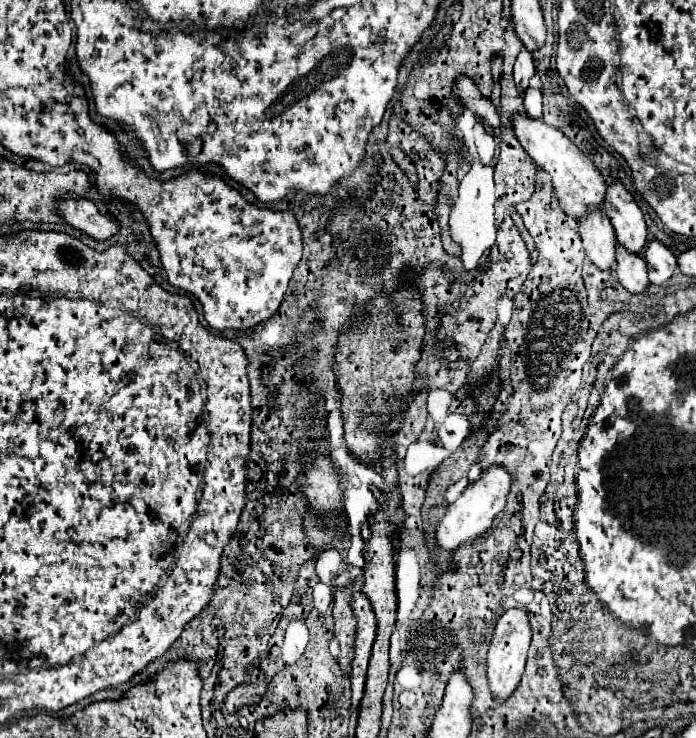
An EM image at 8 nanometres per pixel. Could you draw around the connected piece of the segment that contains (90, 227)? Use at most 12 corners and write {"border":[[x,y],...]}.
{"border":[[64,199],[58,211],[68,225],[96,241],[118,233],[88,199]]}

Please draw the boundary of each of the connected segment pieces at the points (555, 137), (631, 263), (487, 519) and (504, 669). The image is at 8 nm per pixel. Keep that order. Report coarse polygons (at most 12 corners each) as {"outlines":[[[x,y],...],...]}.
{"outlines":[[[512,115],[572,219],[604,201],[600,169],[560,129]],[[616,243],[616,275],[630,293],[650,281],[642,257]],[[488,467],[436,529],[446,551],[480,537],[506,507],[512,477]],[[510,609],[486,655],[488,687],[504,703],[524,673],[532,629]]]}

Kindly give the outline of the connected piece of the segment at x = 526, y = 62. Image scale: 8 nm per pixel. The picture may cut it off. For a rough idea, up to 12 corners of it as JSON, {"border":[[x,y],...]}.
{"border":[[522,49],[514,63],[514,83],[520,93],[536,69],[532,53]]}

